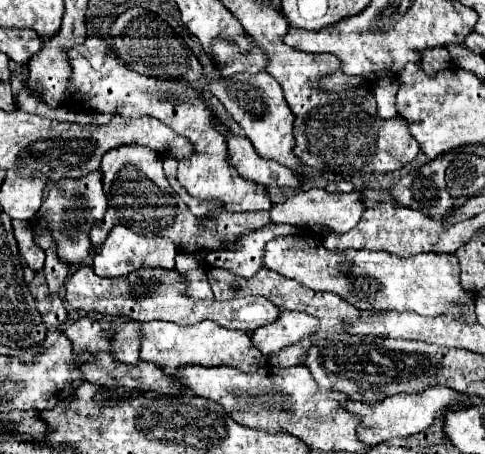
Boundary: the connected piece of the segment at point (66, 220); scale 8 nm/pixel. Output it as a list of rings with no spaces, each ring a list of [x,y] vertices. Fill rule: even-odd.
[[[92,171],[80,179],[62,179],[48,191],[38,213],[30,219],[32,233],[38,237],[48,233],[56,243],[58,259],[68,265],[82,265],[90,257],[90,231],[104,217],[108,201],[102,189],[102,171]]]

